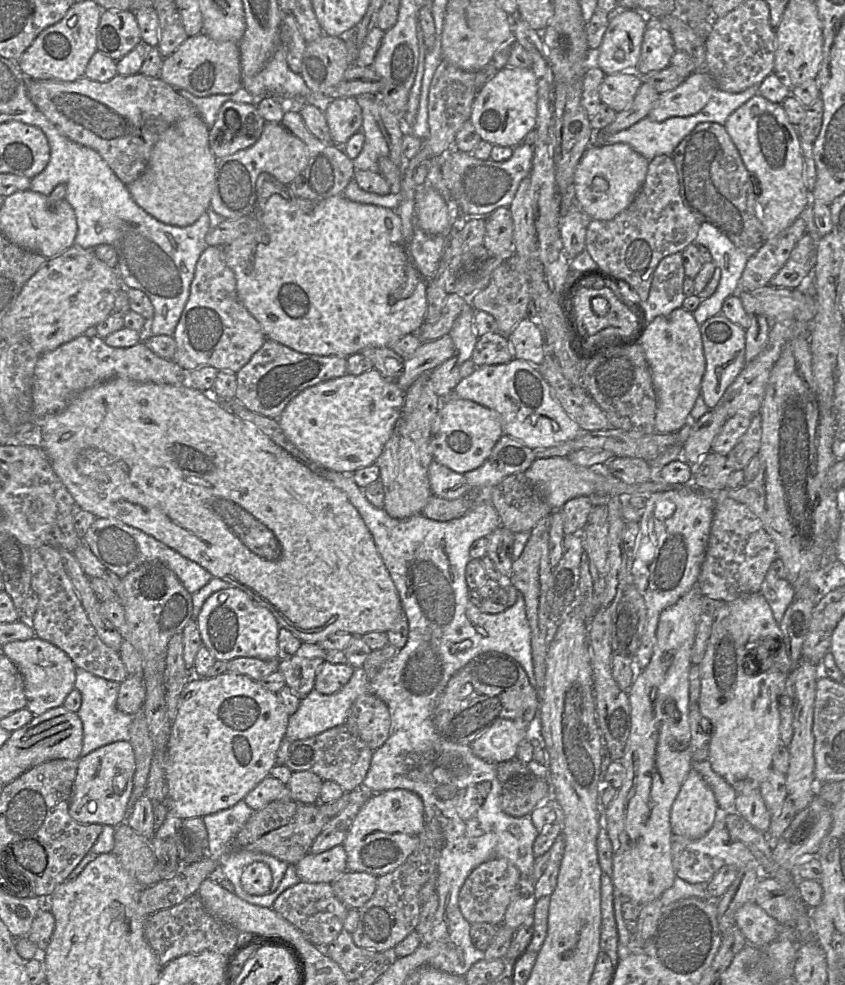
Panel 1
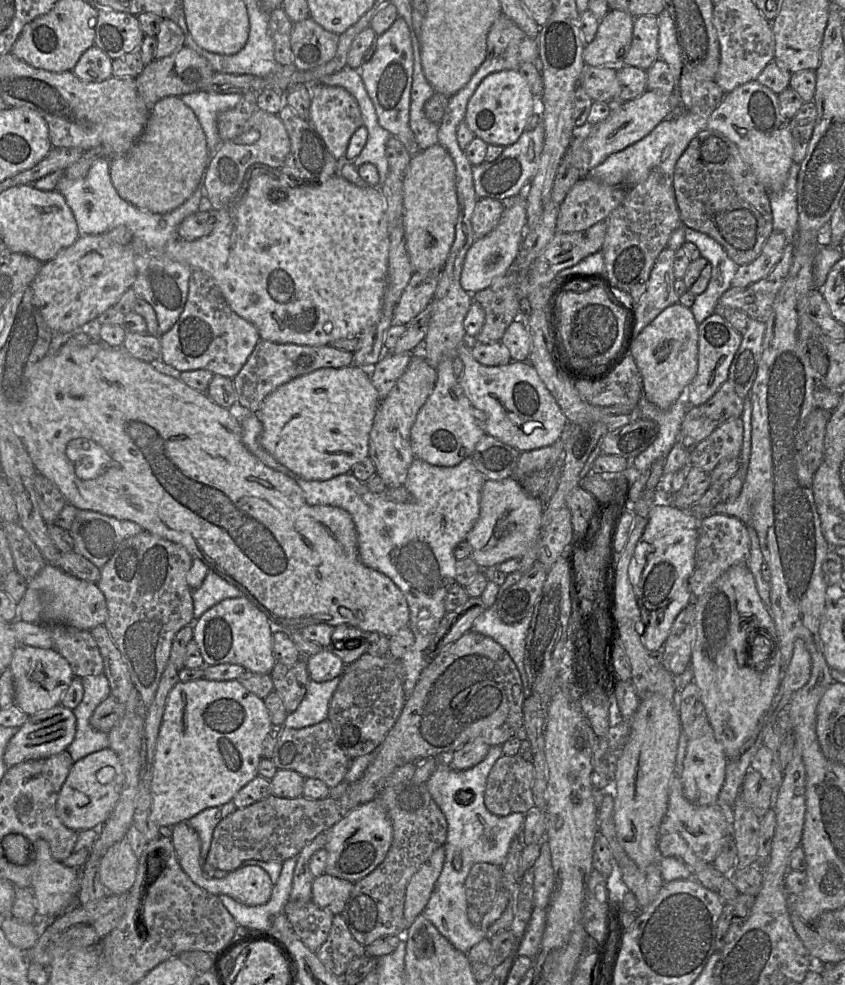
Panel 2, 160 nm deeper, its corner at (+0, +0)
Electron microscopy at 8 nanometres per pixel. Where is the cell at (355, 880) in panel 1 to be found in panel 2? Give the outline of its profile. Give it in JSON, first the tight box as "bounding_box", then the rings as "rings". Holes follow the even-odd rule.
{"bounding_box":[312,873,354,915],"rings":[[[326,873],[315,877],[312,900],[321,909],[339,915],[350,897],[354,883]]]}

